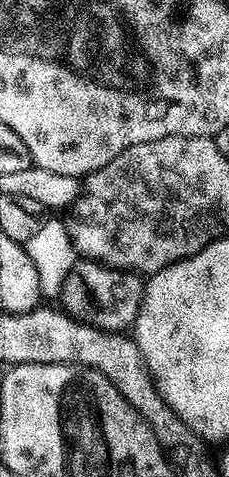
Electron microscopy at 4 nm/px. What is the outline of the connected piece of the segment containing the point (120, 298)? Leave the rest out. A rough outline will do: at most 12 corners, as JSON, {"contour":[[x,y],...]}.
{"contour":[[78,260],[64,313],[99,330],[135,323],[141,275]]}

